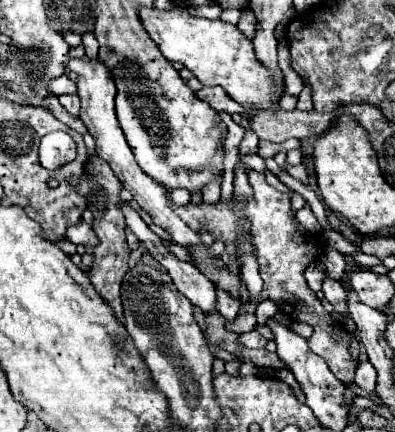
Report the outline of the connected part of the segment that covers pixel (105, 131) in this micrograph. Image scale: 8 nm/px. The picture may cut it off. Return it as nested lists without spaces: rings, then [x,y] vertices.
[[[87,57],[83,59],[71,59],[67,63],[67,73],[69,71],[75,71],[79,75],[79,89],[77,89],[77,95],[81,97],[81,113],[79,113],[79,119],[85,123],[87,131],[93,135],[95,139],[95,149],[97,149],[97,155],[101,159],[105,159],[113,173],[119,177],[119,181],[123,183],[123,187],[133,195],[133,199],[151,215],[151,221],[159,227],[163,227],[173,243],[181,245],[183,249],[189,251],[191,259],[197,263],[197,269],[203,269],[203,273],[207,273],[207,277],[211,277],[213,285],[225,293],[229,293],[231,297],[239,299],[241,297],[241,279],[237,273],[233,273],[227,265],[225,267],[219,267],[215,261],[219,261],[221,257],[219,255],[213,255],[211,253],[211,247],[207,247],[205,243],[201,243],[201,237],[197,231],[189,229],[187,223],[181,221],[179,215],[175,215],[175,211],[171,209],[169,205],[169,199],[167,199],[167,191],[157,183],[153,181],[147,173],[141,171],[141,167],[137,165],[133,153],[131,153],[131,147],[127,145],[127,139],[123,135],[123,129],[119,127],[119,121],[117,121],[117,115],[115,115],[115,83],[113,79],[109,77],[109,71],[99,65],[97,59],[89,61]]]

